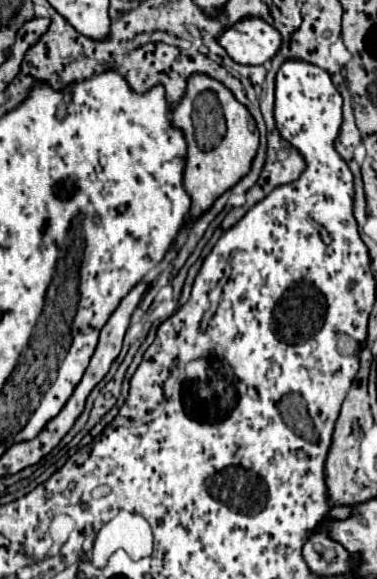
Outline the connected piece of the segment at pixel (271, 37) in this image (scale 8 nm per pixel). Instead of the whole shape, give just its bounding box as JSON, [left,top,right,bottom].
[219,18,281,64]

